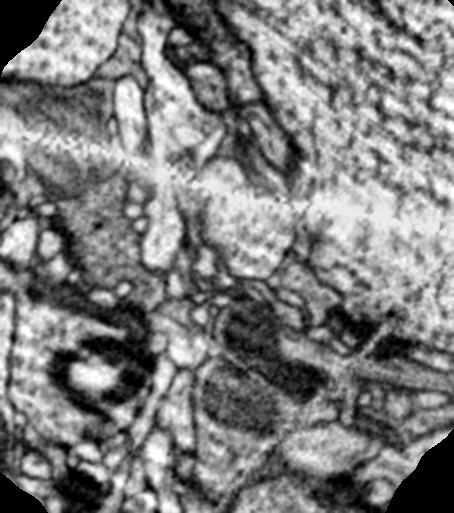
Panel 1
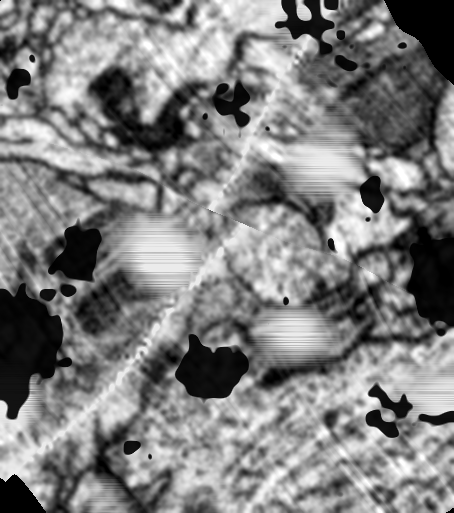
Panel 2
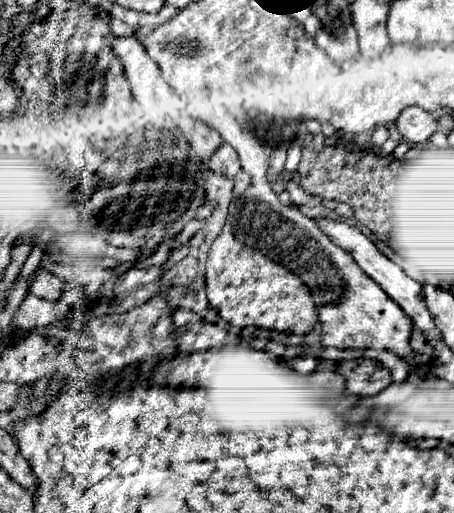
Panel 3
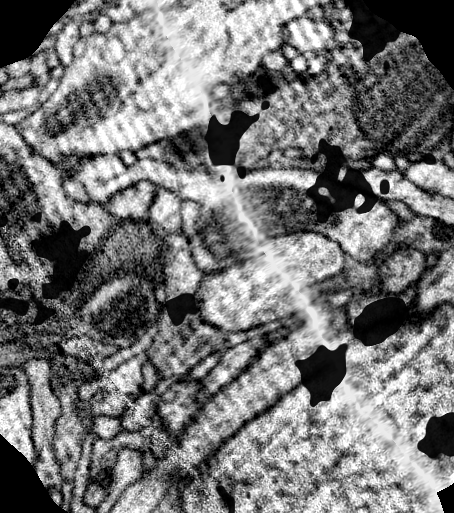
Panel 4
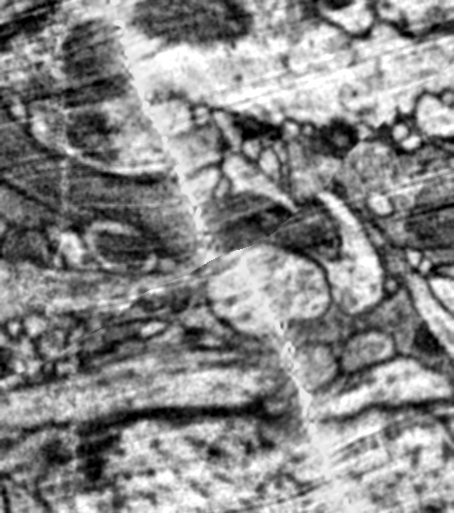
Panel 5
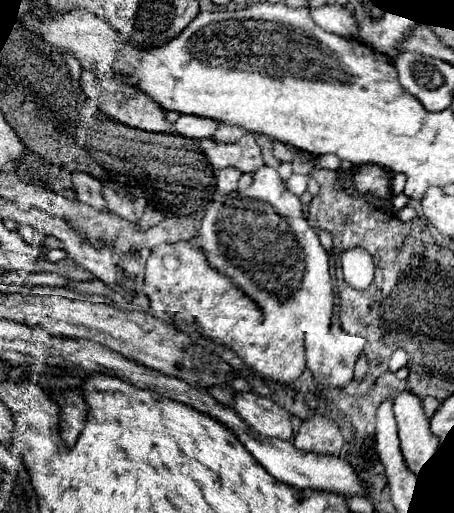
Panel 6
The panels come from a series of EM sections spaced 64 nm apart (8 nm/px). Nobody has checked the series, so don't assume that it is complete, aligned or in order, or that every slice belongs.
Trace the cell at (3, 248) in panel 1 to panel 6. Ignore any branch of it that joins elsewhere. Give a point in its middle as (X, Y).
(448, 215)

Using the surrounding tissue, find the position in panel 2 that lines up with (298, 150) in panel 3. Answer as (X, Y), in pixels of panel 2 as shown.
(196, 126)

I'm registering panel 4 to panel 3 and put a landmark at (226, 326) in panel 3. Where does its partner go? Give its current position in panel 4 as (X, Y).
(275, 321)

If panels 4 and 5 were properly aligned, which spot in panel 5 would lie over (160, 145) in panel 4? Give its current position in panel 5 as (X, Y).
(231, 115)

